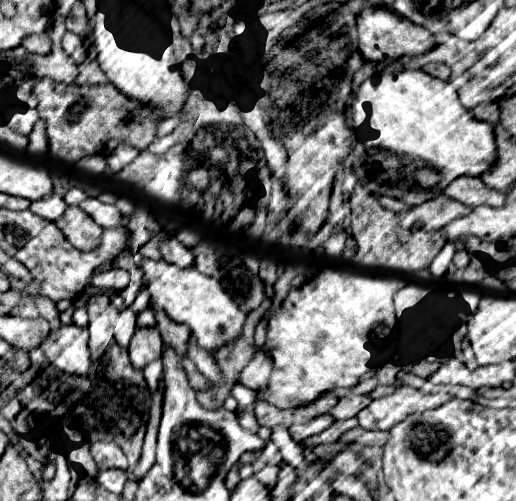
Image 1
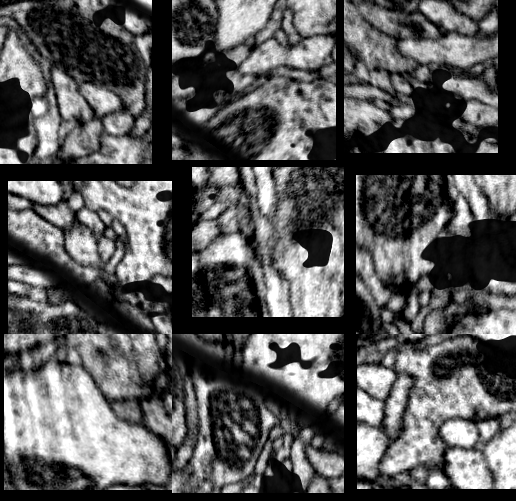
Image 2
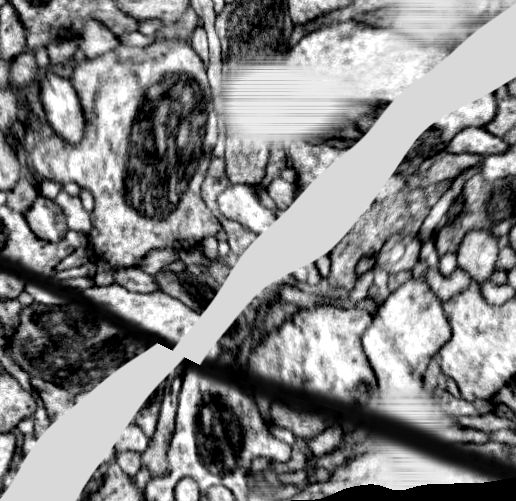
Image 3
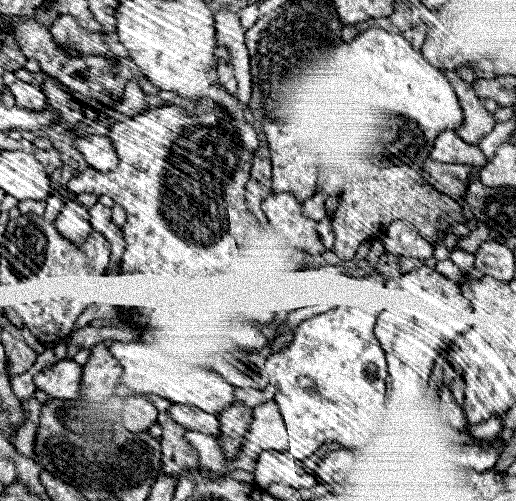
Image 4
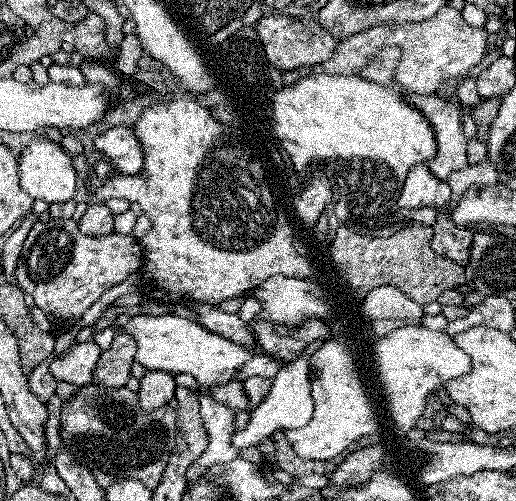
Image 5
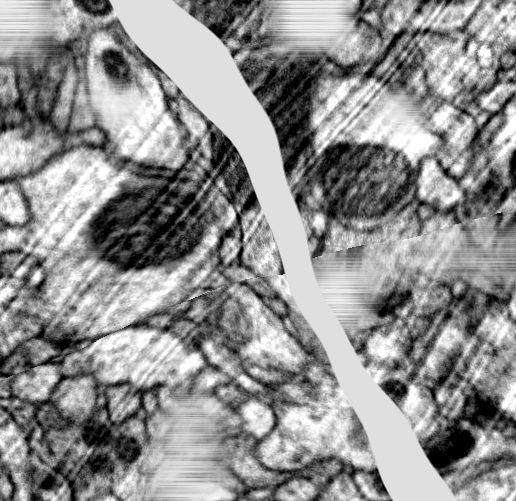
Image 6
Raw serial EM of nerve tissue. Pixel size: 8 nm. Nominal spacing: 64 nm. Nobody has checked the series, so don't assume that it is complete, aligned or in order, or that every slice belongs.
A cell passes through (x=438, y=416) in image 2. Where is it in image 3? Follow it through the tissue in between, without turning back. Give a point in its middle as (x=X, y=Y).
(x=51, y=8)

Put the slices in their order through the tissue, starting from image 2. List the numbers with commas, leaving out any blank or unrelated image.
2, 1, 3, 4, 5, 6

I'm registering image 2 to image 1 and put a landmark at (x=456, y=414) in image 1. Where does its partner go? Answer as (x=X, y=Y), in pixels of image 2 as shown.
(x=274, y=96)

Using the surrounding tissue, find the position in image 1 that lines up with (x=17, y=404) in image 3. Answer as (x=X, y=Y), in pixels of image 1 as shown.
(x=23, y=497)

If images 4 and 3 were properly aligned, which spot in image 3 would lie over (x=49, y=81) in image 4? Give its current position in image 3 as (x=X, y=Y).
(x=8, y=6)

